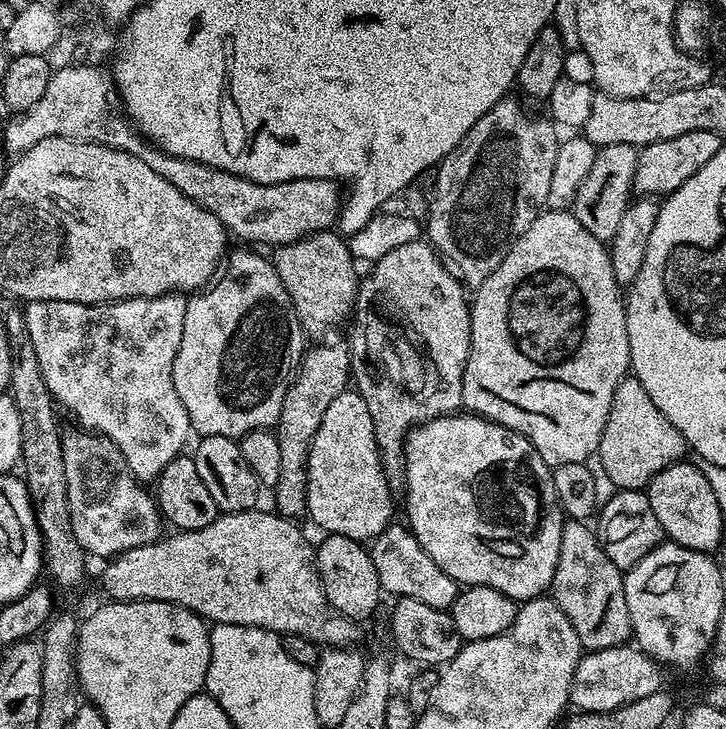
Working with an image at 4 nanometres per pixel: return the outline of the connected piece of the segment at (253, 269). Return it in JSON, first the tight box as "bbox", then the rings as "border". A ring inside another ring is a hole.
{"bbox":[172,252,306,438],"border":[[[234,252],[231,253],[232,264],[236,268],[244,268],[244,276],[237,280],[217,279],[187,297],[182,342],[172,363],[174,390],[178,390],[182,406],[186,406],[188,423],[197,437],[239,438],[247,432],[259,428],[271,429],[279,424],[282,402],[286,402],[286,390],[290,390],[296,380],[306,351],[305,330],[290,302],[290,294],[286,294],[286,286],[282,286],[269,257],[252,257],[248,252]]]}

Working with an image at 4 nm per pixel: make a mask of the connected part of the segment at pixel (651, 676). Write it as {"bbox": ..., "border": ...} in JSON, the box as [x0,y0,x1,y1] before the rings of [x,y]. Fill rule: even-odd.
{"bbox":[571,646,661,712],"border":[[[636,646],[585,651],[574,670],[571,707],[581,712],[612,712],[615,708],[633,704],[638,698],[661,691],[660,672],[661,665]]]}

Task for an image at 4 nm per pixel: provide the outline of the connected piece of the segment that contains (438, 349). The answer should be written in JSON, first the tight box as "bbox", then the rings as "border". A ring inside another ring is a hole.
{"bbox":[350,239,472,490],"border":[[[427,239],[406,242],[406,246],[390,250],[390,254],[375,261],[371,268],[372,273],[359,281],[356,293],[350,339],[351,379],[355,391],[366,398],[370,418],[374,418],[374,438],[378,442],[388,486],[400,490],[405,487],[404,452],[408,433],[427,420],[455,413],[461,407],[462,378],[470,354],[472,313],[469,297],[464,297],[466,288],[461,277]]]}

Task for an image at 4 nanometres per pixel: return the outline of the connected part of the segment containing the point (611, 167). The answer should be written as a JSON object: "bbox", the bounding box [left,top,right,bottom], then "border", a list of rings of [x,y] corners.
{"bbox":[571,144,638,242],"border":[[[615,144],[596,149],[594,166],[590,166],[590,174],[578,186],[578,194],[571,206],[571,213],[594,234],[594,238],[610,242],[618,230],[618,222],[622,222],[622,214],[626,214],[628,205],[633,199],[632,183],[638,148],[635,144]]]}

